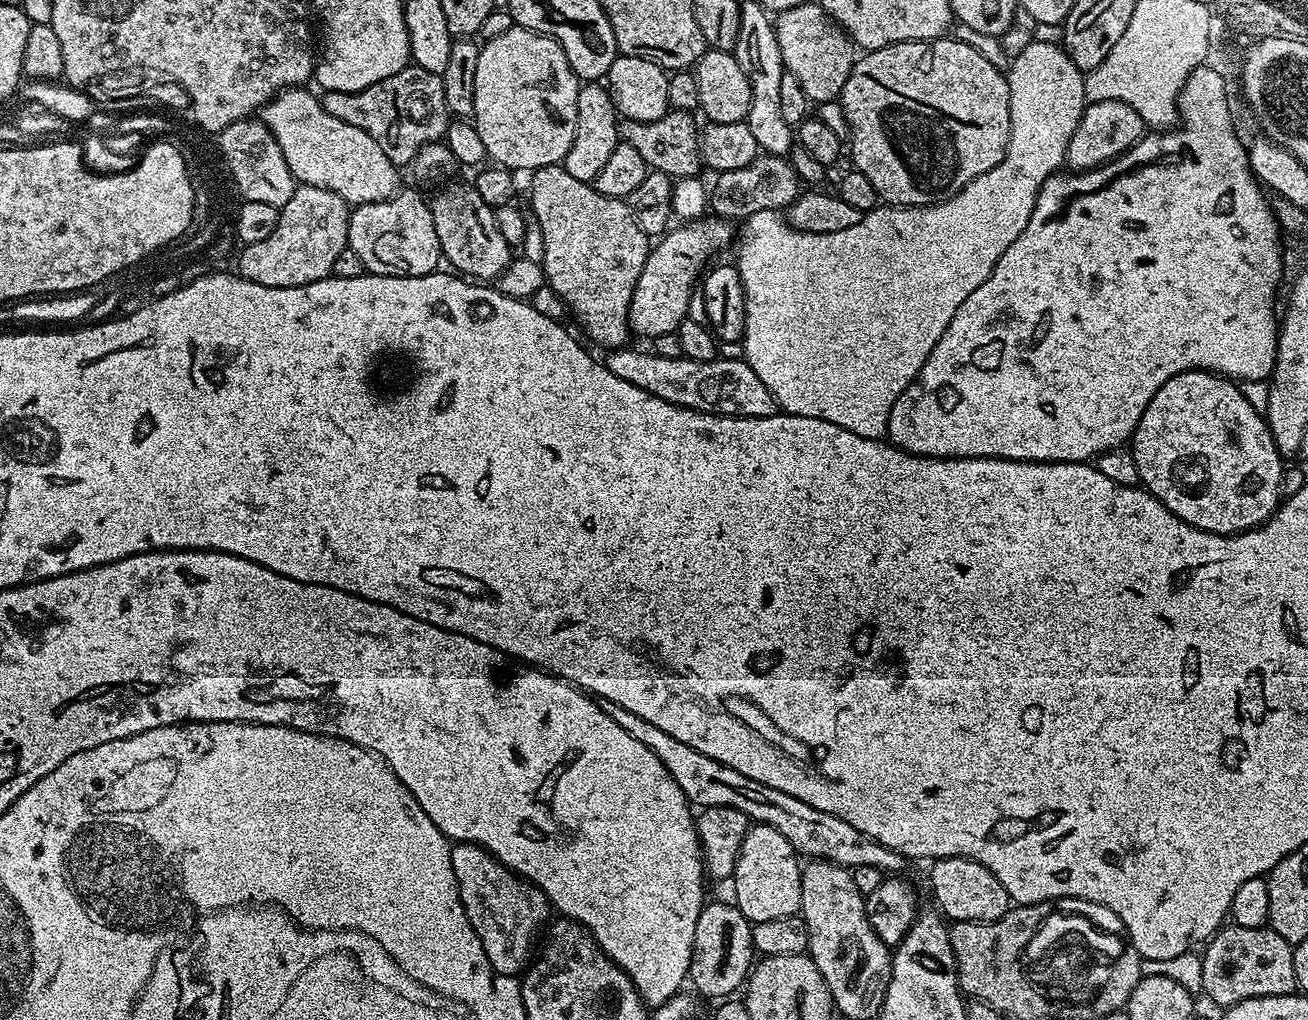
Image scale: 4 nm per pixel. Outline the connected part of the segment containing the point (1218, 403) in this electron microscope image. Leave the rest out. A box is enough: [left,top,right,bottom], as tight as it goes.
[1130,370,1286,536]

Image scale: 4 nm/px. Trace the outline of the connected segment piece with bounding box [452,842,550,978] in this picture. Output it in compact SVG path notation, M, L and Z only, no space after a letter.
M452 844L452 869L466 918L478 934L490 966L503 976L519 977L533 959L538 937L545 927L544 919L550 913L546 894L542 894L535 884L517 876L502 862L498 862L491 852L476 844Z

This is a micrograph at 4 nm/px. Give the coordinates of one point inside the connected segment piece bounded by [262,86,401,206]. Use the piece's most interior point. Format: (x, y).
(320, 150)

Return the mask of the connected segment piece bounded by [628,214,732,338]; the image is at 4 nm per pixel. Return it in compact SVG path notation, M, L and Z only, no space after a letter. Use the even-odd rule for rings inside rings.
M708 214L703 218L677 223L676 229L665 231L651 245L646 266L642 266L642 274L638 274L638 282L630 298L628 326L635 335L637 332L640 336L653 338L675 333L689 315L692 291L695 288L697 291L698 281L709 267L708 259L715 252L722 251L732 240L732 228L728 224L731 223L727 219Z

